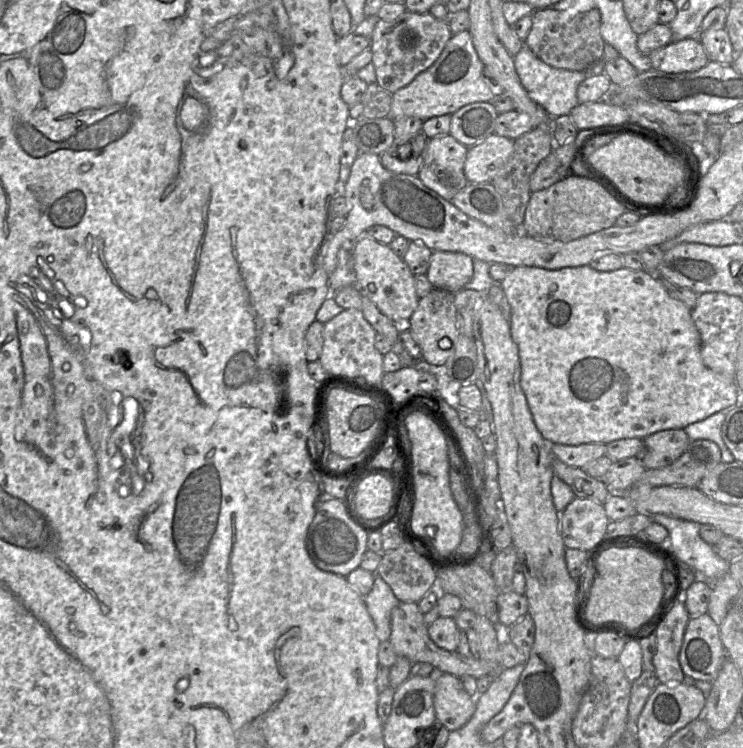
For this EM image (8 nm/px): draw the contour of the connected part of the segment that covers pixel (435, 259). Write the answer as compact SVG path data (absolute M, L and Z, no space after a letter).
M432 251L425 275L434 288L456 293L473 276L473 258L459 252Z

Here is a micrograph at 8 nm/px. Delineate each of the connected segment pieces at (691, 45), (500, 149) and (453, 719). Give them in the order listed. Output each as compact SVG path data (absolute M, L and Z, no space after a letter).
M698 37L672 41L653 51L648 57L652 70L665 73L696 72L710 61Z
M491 134L484 141L469 147L464 164L464 174L468 183L488 183L505 165L514 149L514 140Z
M450 673L436 676L433 705L436 721L454 731L463 727L476 709L475 697L471 697L459 679Z

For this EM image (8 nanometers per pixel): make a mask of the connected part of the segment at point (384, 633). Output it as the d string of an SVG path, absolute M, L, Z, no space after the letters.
M375 575L372 589L364 596L364 602L375 625L379 642L389 640L391 612L400 601L395 597L389 585L380 576Z

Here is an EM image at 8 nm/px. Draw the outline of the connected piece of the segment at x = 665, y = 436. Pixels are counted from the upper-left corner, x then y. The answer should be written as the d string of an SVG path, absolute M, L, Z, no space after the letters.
M667 429L643 439L643 447L636 456L646 469L658 469L675 462L690 444L684 429Z

